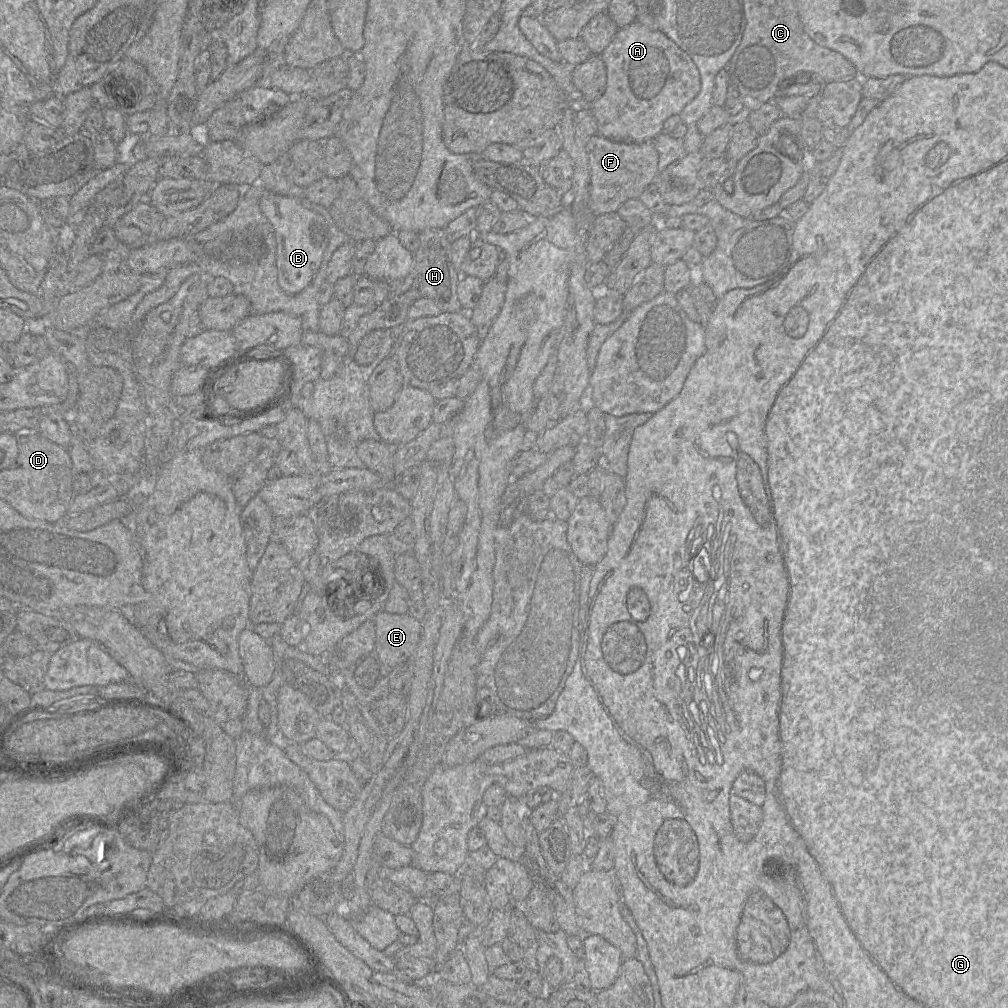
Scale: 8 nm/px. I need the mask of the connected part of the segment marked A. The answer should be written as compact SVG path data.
M636 20L625 26L619 28L610 44L605 50L599 55L606 66L606 88L604 93L593 102L589 107L597 122L597 134L614 142L651 142L662 130L663 122L673 115L679 115L683 108L691 102L700 91L700 75L697 67L691 60L691 58L682 51L672 40L670 40L664 33L650 29Z

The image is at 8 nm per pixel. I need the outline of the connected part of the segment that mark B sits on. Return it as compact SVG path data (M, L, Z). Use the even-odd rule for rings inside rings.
M264 191L260 208L271 223L276 238L276 266L280 287L288 294L301 292L317 273L329 243L325 218L304 206L300 199Z

